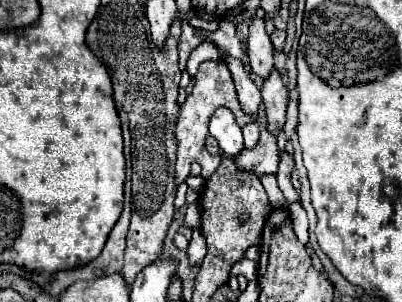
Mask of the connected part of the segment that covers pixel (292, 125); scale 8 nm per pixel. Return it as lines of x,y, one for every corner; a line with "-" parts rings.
289,97
287,105
286,123
283,127
288,141
296,132
298,124
298,102
296,99

